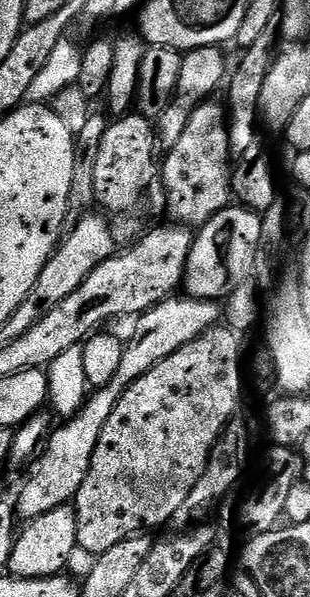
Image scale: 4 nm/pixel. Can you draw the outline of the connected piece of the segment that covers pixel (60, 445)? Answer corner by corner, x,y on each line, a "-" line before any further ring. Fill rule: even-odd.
186,294
172,295
142,313
134,321
135,333
129,338
126,337
121,354
121,366
117,366
117,372
113,374
107,387
94,389
83,403
83,409
76,416
64,419
60,423
63,425
48,435
37,459
30,465
31,473
19,492
18,515
24,521
29,521
40,516
42,512
70,505
81,482
85,482
85,474
89,470
93,450
101,438
101,430
105,422
109,422
109,414
113,414
113,406
117,406
125,389
137,378
153,370
153,366
181,350
181,346
193,342
201,334
216,327
220,320
221,308
216,301
195,300

